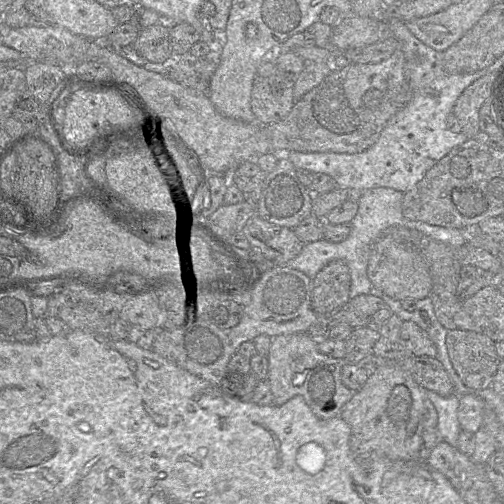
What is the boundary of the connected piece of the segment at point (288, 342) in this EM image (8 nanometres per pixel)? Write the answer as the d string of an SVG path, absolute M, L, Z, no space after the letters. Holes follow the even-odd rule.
M294 333L272 337L268 358L268 377L273 404L280 406L295 396L302 396L320 420L329 420L340 415L342 407L353 397L352 390L347 388L342 380L341 373L343 360L329 357L318 348L318 341L307 333ZM301 373L306 374L306 380L300 386L293 384L293 379Z

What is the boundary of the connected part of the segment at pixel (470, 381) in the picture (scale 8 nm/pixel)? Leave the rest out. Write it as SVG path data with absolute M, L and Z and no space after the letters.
M449 330L446 347L455 372L469 390L491 387L502 361L493 340L473 331Z

